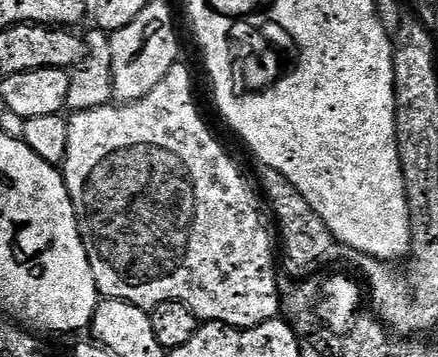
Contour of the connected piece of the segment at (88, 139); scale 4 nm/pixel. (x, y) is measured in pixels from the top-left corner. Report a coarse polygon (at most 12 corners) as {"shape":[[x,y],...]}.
{"shape":[[177,64],[74,111],[99,293],[247,330],[277,246]]}

